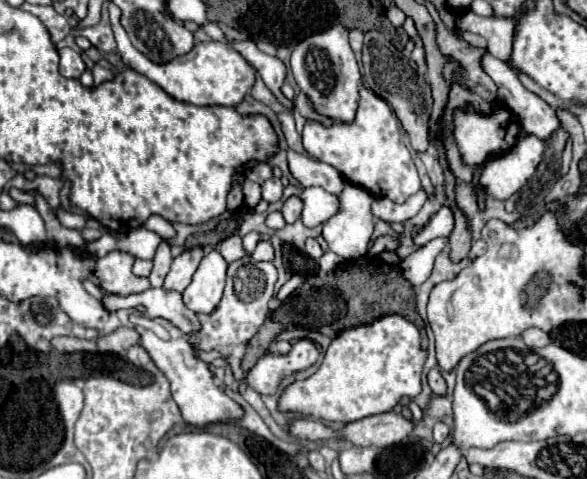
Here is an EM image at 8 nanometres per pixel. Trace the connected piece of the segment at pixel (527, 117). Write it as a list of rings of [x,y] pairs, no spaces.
[[[490,53],[484,55],[482,63],[484,71],[494,79],[494,83],[500,89],[500,101],[518,117],[520,125],[528,133],[544,139],[556,131],[558,117],[554,109],[538,95],[524,89],[514,71],[506,63],[492,57]]]

